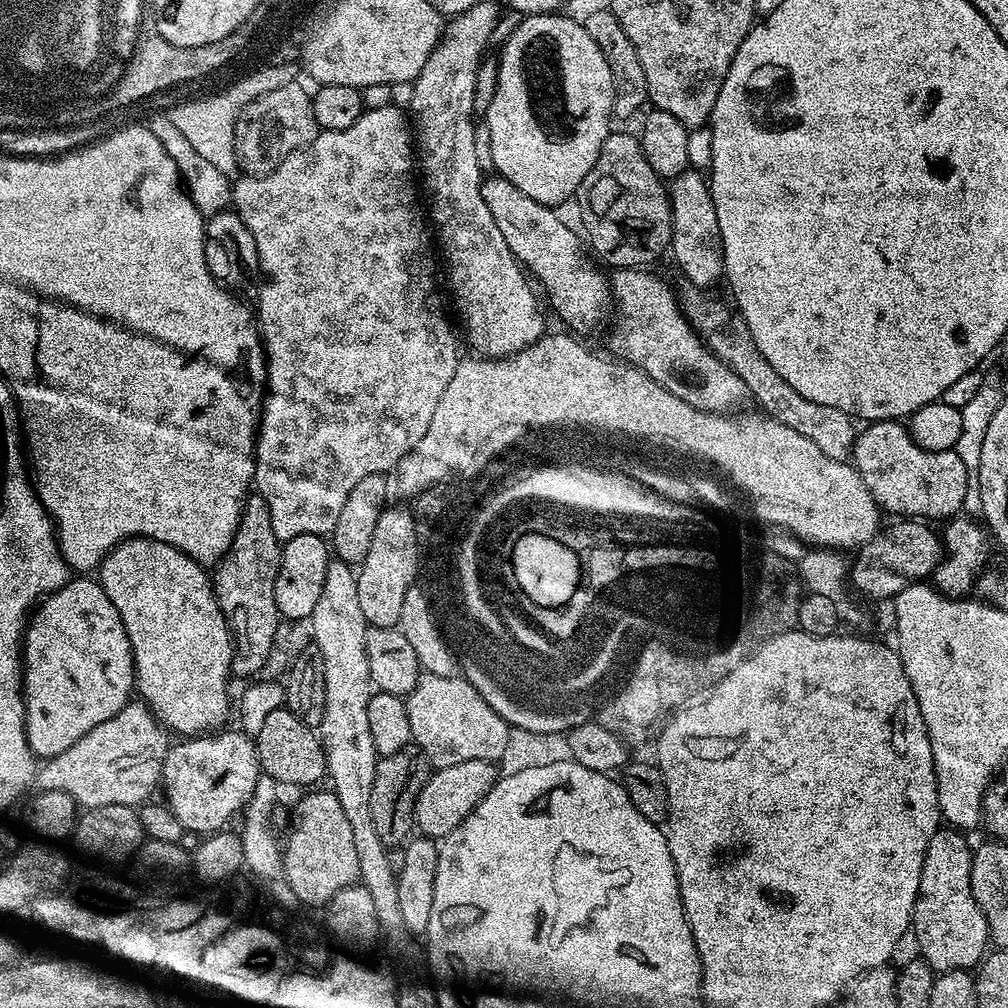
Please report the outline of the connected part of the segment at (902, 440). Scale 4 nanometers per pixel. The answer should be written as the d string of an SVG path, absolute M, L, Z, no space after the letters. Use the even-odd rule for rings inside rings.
M873 420L867 426L861 427L856 437L856 445L852 448L850 460L856 469L856 473L862 478L862 482L866 486L866 490L870 490L870 494L885 513L900 512L896 514L899 514L904 518L928 518L924 516L930 516L934 520L941 519L940 521L943 521L945 518L955 517L957 513L961 511L963 500L966 498L967 468L963 465L963 462L958 454L955 450L946 452L931 452L930 450L920 448L919 445L916 444L914 437L912 437L909 432L909 429L905 427L900 420Z

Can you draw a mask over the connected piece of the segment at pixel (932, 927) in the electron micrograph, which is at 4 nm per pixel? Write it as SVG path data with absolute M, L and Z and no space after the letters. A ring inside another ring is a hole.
M951 826L936 829L926 858L922 862L922 878L912 911L911 935L916 935L919 955L931 966L933 973L972 970L983 961L989 947L986 918L978 906L970 886L973 845L963 831Z

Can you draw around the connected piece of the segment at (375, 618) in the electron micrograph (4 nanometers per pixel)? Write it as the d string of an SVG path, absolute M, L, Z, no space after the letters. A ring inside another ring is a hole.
M385 507L378 518L378 526L374 526L374 538L370 538L370 551L358 566L356 585L358 586L358 606L362 606L362 614L366 622L373 628L395 628L402 618L402 602L406 602L406 594L412 589L420 571L420 548L417 540L416 518L407 508Z

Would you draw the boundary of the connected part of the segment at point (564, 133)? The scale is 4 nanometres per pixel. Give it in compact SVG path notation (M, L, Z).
M564 14L525 16L509 34L504 49L498 53L500 69L494 98L486 113L495 171L514 182L514 186L534 198L534 202L549 206L560 206L563 200L581 191L586 174L590 174L594 162L598 162L614 123L610 66L606 66L598 42L586 34L579 19L560 15Z

